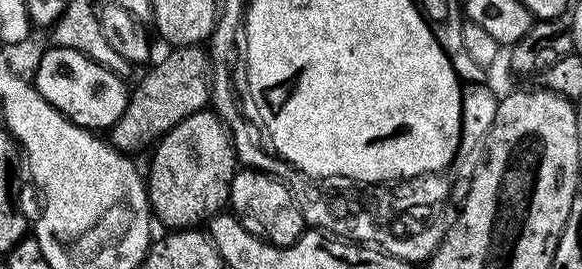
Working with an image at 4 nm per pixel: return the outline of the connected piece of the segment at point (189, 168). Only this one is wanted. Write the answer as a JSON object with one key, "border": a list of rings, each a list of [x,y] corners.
{"border":[[[214,109],[198,110],[193,116],[181,120],[181,124],[154,143],[154,150],[151,171],[145,174],[147,201],[151,203],[154,217],[158,221],[160,218],[167,228],[198,227],[228,205],[237,159],[231,133]]]}

